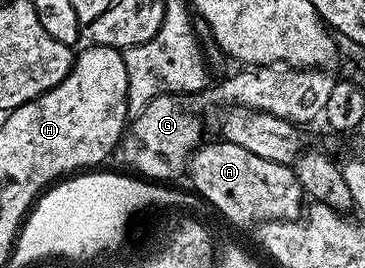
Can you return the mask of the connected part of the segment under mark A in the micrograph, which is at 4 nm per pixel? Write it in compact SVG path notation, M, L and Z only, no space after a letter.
M223 140L205 141L192 151L186 167L192 186L221 214L236 226L252 226L266 222L291 222L301 217L306 206L304 189L298 184L292 166L283 166L274 160L262 160L238 144Z

